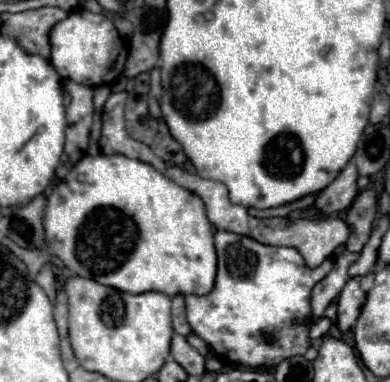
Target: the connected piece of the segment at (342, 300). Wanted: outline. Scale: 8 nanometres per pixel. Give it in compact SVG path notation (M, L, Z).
M350 278L338 296L338 328L340 328L340 332L348 332L354 326L364 300L366 300L366 294L360 288L360 278Z

